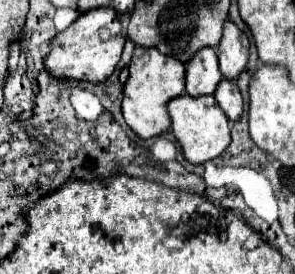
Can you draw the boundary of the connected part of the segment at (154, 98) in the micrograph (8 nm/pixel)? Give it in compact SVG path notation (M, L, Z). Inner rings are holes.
M134 47L132 61L128 65L128 81L124 83L122 113L128 127L142 139L160 135L170 127L166 103L184 93L184 65L174 57L162 55L154 47Z

